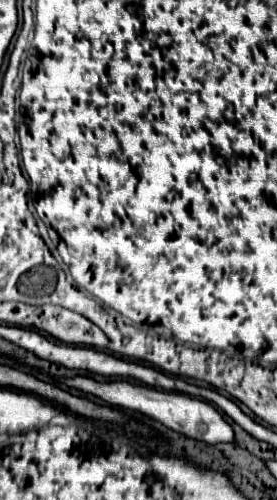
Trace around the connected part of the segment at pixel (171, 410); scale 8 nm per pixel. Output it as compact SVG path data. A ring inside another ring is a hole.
M75 375L75 377L59 377L59 383L65 383L67 387L79 389L83 393L95 395L99 399L103 399L105 403L113 405L113 407L123 407L129 411L139 411L159 423L163 423L165 427L183 433L187 437L205 441L205 443L233 443L233 429L231 425L217 413L217 409L201 399L195 397L185 397L181 393L169 393L169 391L159 391L159 389L149 389L145 385L135 385L129 381L109 381L109 383L101 383L95 381L91 377L83 377L83 375Z

